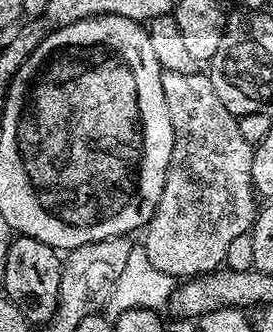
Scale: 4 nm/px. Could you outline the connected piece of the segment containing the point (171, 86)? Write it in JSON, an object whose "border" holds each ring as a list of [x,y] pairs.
{"border":[[[164,69],[161,75],[161,91],[165,91],[165,107],[169,107],[169,119],[173,123],[173,155],[169,159],[169,167],[165,175],[165,187],[161,191],[161,199],[153,211],[151,222],[145,226],[147,238],[141,241],[141,248],[147,252],[149,263],[153,263],[153,267],[157,267],[157,271],[165,271],[165,275],[176,279],[190,279],[192,277],[200,277],[202,273],[213,273],[220,268],[225,262],[225,251],[229,251],[229,243],[233,243],[233,239],[237,239],[237,235],[248,232],[254,226],[257,216],[257,204],[255,205],[257,197],[253,192],[251,172],[253,171],[255,150],[248,141],[242,138],[239,118],[229,111],[229,107],[225,107],[225,103],[221,103],[221,99],[217,99],[217,91],[213,91],[213,83],[206,72],[196,71],[189,75],[184,75],[177,71]]]}

